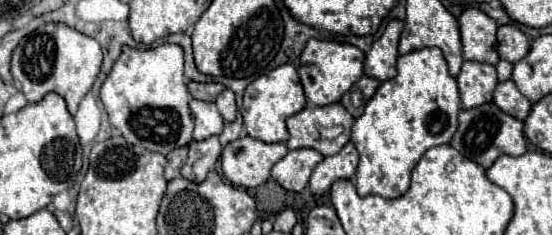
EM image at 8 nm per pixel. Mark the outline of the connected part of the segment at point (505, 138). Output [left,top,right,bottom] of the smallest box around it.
[450,102,526,168]

